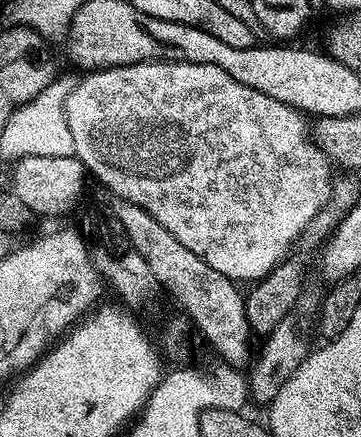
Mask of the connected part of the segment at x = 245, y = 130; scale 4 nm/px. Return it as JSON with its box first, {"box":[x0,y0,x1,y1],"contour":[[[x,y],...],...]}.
{"box":[63,61,334,281],"contour":[[[153,61],[151,63],[135,63],[134,65],[126,65],[125,67],[108,67],[105,71],[93,71],[83,76],[84,80],[73,89],[69,95],[63,96],[64,116],[66,117],[66,125],[70,125],[70,137],[74,137],[74,149],[76,150],[76,158],[83,161],[85,168],[89,172],[96,174],[96,179],[104,187],[109,187],[116,194],[117,200],[125,203],[133,203],[142,209],[146,209],[146,213],[150,213],[150,217],[154,217],[154,221],[158,221],[158,225],[166,225],[166,229],[170,229],[170,233],[174,233],[174,237],[178,237],[178,241],[182,241],[182,245],[186,245],[186,249],[190,249],[198,257],[202,257],[202,261],[206,261],[206,265],[210,265],[210,269],[218,269],[218,273],[222,273],[233,281],[241,281],[240,279],[248,279],[247,281],[255,281],[261,279],[266,273],[270,273],[276,268],[276,264],[281,263],[289,254],[288,251],[292,247],[292,242],[299,240],[303,236],[304,231],[311,224],[312,219],[324,207],[327,207],[332,197],[332,187],[334,175],[328,172],[330,168],[330,160],[315,146],[310,134],[309,128],[304,128],[306,122],[305,116],[294,110],[290,105],[286,105],[282,101],[274,101],[274,97],[266,97],[266,93],[258,93],[258,89],[250,89],[250,85],[242,85],[238,81],[234,81],[234,77],[230,77],[230,73],[226,73],[222,69],[218,69],[218,65],[198,65],[197,63],[161,63]]]}

